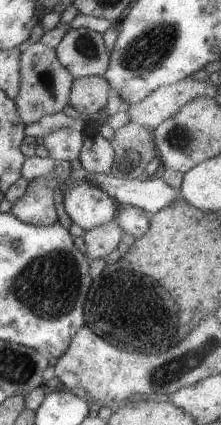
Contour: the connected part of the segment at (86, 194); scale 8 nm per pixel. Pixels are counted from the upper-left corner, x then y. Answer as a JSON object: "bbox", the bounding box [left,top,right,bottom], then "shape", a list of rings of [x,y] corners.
{"bbox":[62,181,118,231],"shape":[[[75,181],[73,185],[65,187],[62,194],[65,213],[84,231],[103,225],[116,215],[118,205],[113,197],[109,197],[105,191],[91,183]]]}

